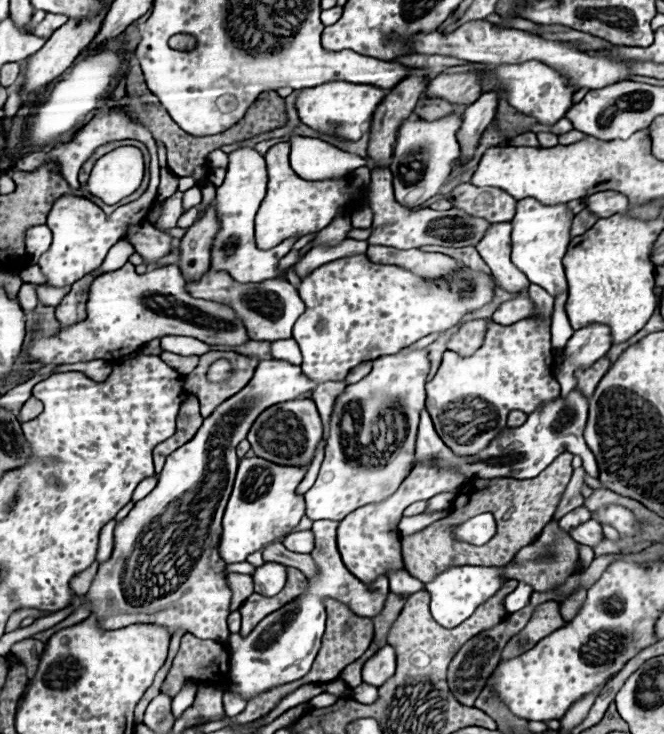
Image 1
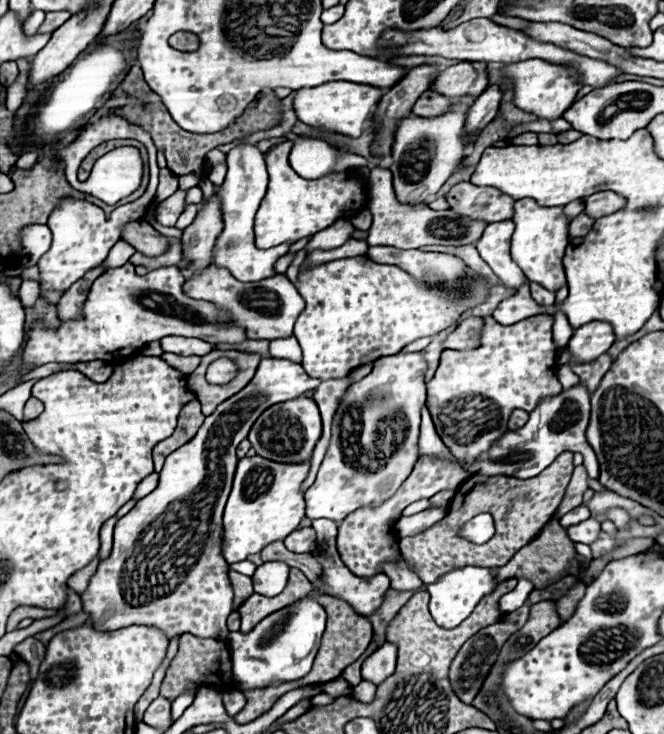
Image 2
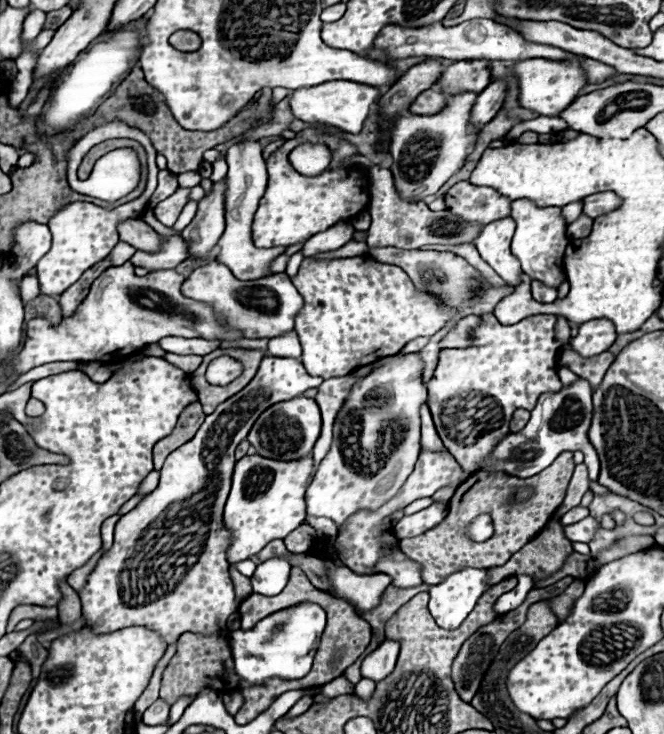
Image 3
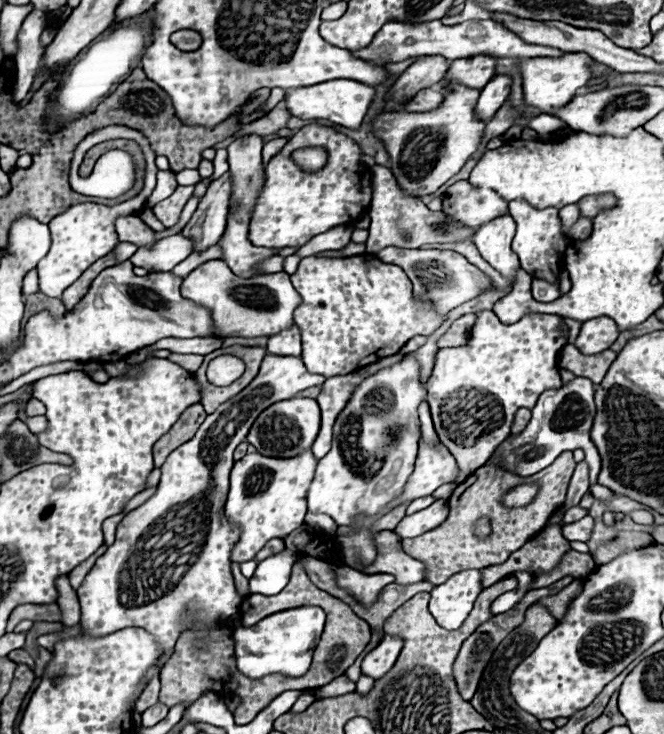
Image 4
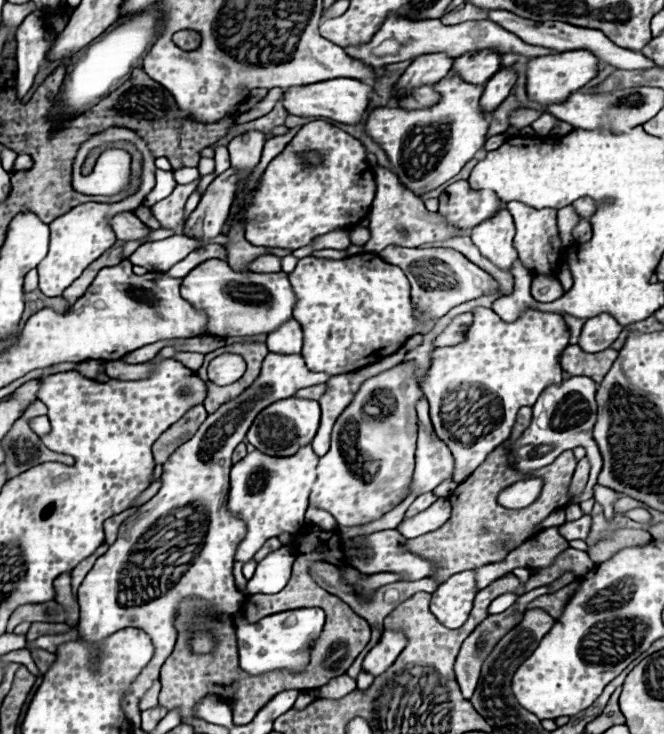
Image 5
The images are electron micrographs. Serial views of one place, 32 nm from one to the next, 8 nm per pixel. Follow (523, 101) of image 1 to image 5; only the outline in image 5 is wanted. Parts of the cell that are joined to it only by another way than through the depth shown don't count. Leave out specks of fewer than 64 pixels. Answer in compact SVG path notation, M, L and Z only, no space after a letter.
M570 50L570 52L560 52L560 54L548 54L548 56L538 56L528 62L528 98L538 102L544 110L548 104L564 102L572 92L588 84L596 74L598 74L598 64L600 60L588 52L588 50Z

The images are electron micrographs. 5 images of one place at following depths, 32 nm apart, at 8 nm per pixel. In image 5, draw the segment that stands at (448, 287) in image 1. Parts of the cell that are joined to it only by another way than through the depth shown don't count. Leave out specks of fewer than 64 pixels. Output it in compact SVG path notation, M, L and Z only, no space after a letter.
M362 252L344 260L326 260L308 256L298 260L294 272L288 274L292 290L296 294L294 318L300 322L304 332L304 348L302 356L306 366L314 372L328 372L328 374L346 374L354 372L362 366L374 364L384 356L394 354L410 336L426 334L434 322L420 326L414 318L414 308L410 302L410 284L404 272L384 262L378 254Z

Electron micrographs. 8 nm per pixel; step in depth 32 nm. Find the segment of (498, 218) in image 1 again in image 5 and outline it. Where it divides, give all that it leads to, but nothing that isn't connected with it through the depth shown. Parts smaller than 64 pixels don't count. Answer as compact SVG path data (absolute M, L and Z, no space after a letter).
M466 180L450 184L438 196L438 214L454 228L474 228L476 224L494 216L504 204L494 192L476 192L468 186Z

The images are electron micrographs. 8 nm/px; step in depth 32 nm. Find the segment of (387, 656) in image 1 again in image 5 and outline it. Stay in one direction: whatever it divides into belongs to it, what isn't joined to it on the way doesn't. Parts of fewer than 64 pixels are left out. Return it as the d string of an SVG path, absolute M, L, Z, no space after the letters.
M384 630L380 642L366 654L362 668L374 676L384 672L406 648L408 636L402 630Z

